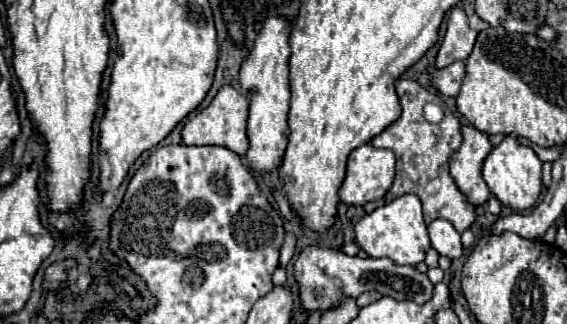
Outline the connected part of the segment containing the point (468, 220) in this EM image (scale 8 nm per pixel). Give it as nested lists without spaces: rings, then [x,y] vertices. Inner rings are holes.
[[[396,80],[396,94],[400,98],[402,114],[396,122],[392,122],[386,130],[382,130],[378,136],[372,138],[372,146],[376,148],[388,148],[396,154],[396,178],[392,182],[392,188],[386,192],[384,198],[376,202],[367,203],[364,206],[366,214],[370,214],[376,208],[402,196],[402,194],[416,194],[422,200],[422,214],[426,224],[430,224],[436,218],[444,218],[454,224],[458,232],[464,232],[470,228],[474,222],[474,206],[468,204],[464,194],[458,190],[454,180],[450,178],[448,172],[448,160],[452,152],[456,152],[462,144],[462,122],[460,118],[440,100],[438,94],[426,90],[414,80]],[[426,102],[440,104],[444,108],[444,120],[440,124],[430,124],[426,122],[422,108]]]

